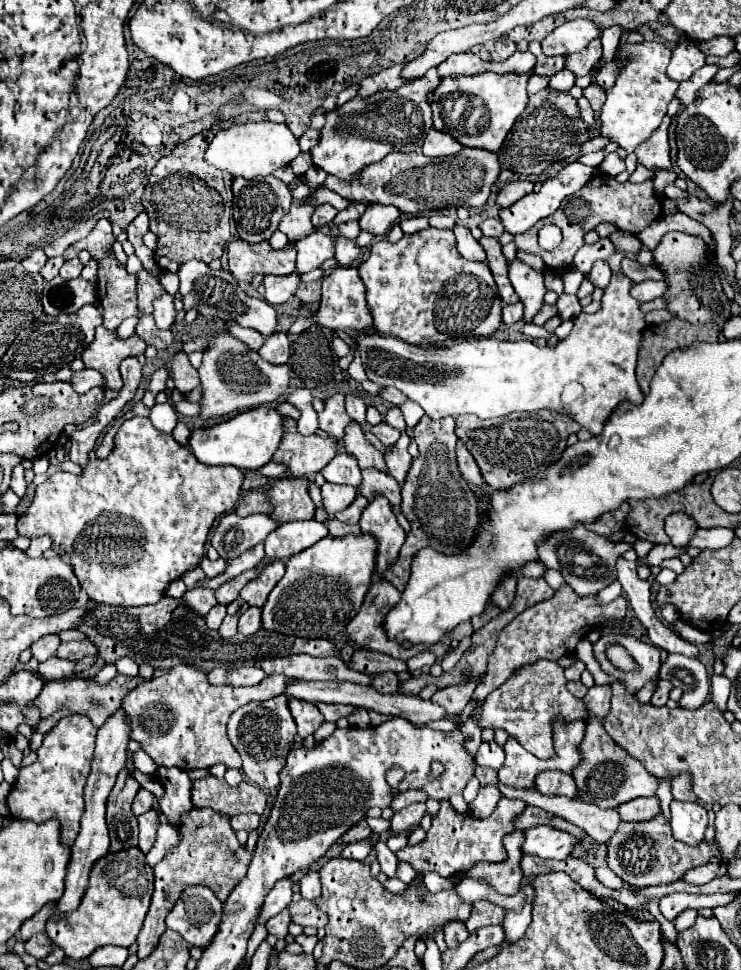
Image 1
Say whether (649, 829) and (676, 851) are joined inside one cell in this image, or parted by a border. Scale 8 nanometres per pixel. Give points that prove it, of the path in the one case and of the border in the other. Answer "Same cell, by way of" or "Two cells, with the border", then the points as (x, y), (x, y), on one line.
Same cell, by way of (664, 843)

